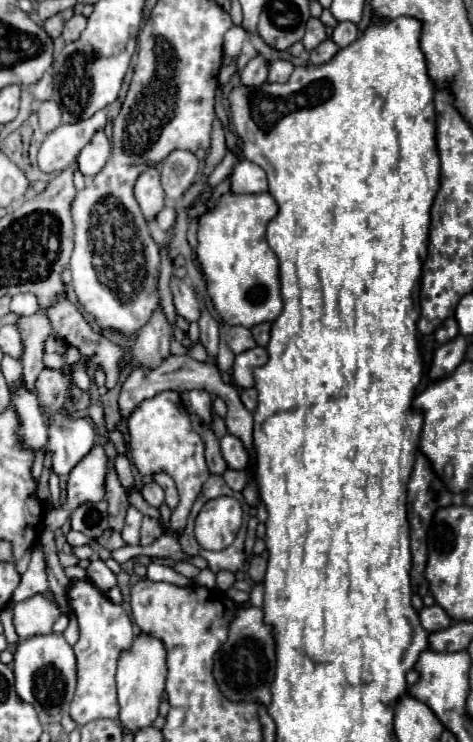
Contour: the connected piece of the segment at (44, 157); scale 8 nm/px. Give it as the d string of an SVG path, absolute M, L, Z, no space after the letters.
M96 112L90 120L78 124L62 124L46 136L38 150L38 168L42 172L62 172L72 164L78 152L90 142L94 132L106 126L106 112Z

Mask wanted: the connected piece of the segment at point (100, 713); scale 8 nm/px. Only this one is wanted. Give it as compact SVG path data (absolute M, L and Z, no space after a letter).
M88 578L72 580L72 586L68 590L68 606L76 614L78 628L80 628L80 638L74 644L74 654L76 654L76 664L78 664L78 686L76 694L70 704L70 716L78 726L96 720L96 718L118 718L118 702L116 702L116 666L122 656L122 652L130 650L134 642L134 630L128 614L124 612L122 606L112 604L100 592L94 582Z

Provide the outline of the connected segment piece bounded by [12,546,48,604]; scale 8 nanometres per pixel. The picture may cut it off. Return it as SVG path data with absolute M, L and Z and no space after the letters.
M34 548L28 570L22 574L22 580L18 584L18 588L14 590L12 596L12 604L18 604L30 596L42 594L48 590L48 580L46 580L46 562L44 562L44 554L42 548Z

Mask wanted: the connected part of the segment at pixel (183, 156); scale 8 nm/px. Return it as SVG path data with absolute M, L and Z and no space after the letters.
M174 150L162 162L162 188L166 196L174 202L182 198L182 194L196 182L200 172L198 158L188 150Z

